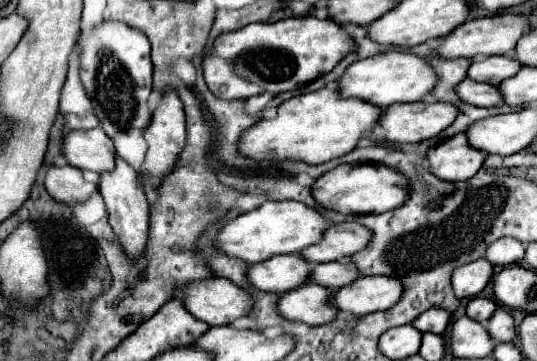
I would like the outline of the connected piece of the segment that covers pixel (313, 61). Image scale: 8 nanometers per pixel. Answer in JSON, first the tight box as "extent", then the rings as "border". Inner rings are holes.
{"extent":[203,16,355,100],"border":[[[315,16],[285,18],[275,24],[251,24],[243,30],[235,30],[235,34],[223,34],[223,38],[217,38],[215,50],[211,50],[211,54],[203,60],[203,72],[209,90],[225,100],[251,98],[263,92],[281,94],[331,72],[351,52],[355,52],[355,40],[339,24],[319,20]]]}

